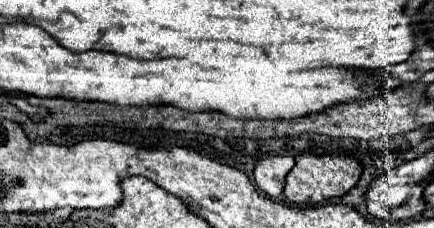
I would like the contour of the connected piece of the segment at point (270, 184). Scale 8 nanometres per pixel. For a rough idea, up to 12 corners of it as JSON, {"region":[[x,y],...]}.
{"region":[[269,156],[255,164],[255,184],[281,198],[291,156]]}

